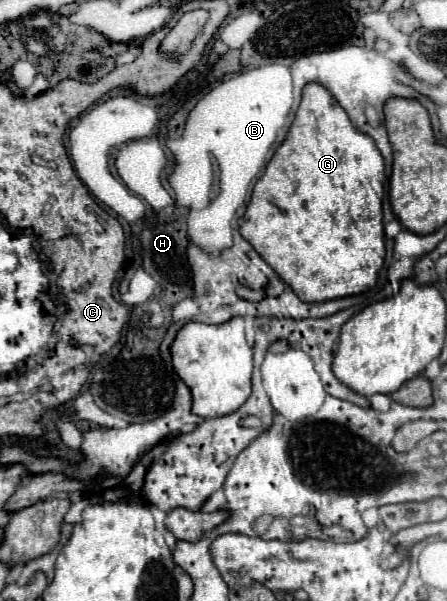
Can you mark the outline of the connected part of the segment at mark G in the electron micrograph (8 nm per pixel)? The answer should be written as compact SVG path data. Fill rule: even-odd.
M309 82L285 142L277 148L263 176L257 180L251 202L239 218L241 236L257 254L303 298L303 302L325 302L369 290L385 258L383 232L383 156L375 140L353 126L347 112L331 98L325 86Z

